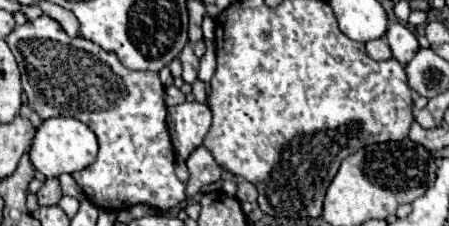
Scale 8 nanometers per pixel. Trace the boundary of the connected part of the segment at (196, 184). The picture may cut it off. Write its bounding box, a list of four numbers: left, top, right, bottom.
[187,145,221,197]

